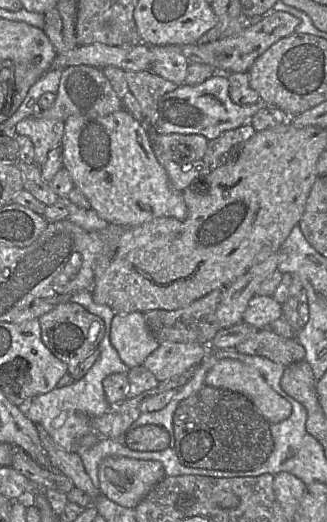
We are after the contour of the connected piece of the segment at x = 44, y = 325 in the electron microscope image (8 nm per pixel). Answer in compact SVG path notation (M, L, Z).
M65 302L38 318L41 337L45 346L67 364L69 374L75 372L81 362L91 355L105 334L104 321L75 302Z

